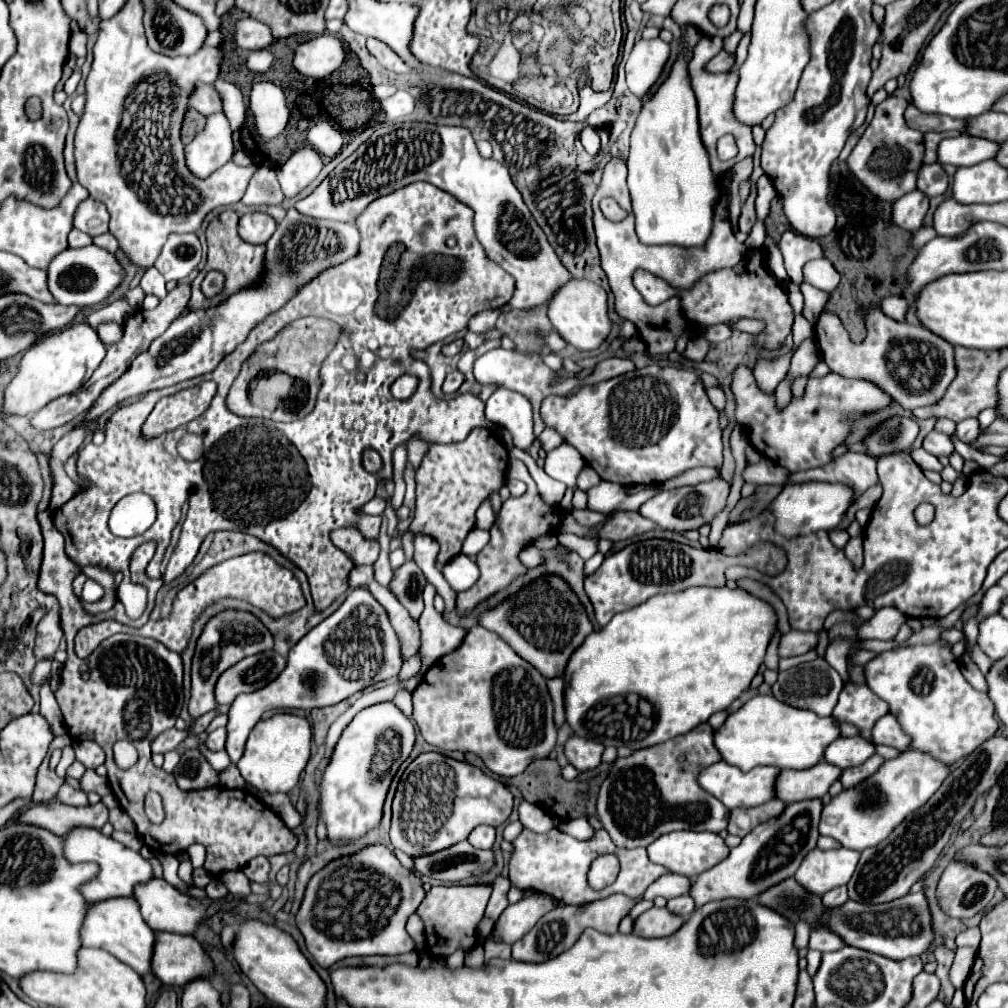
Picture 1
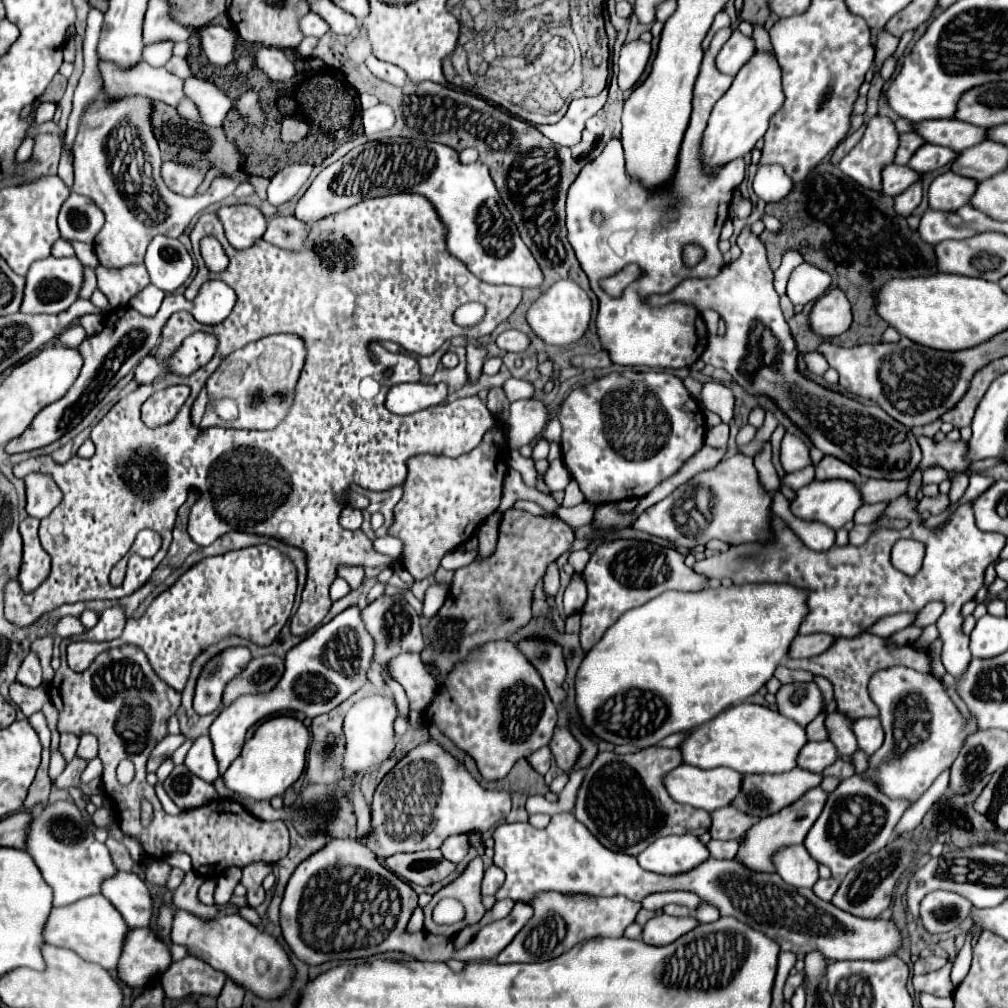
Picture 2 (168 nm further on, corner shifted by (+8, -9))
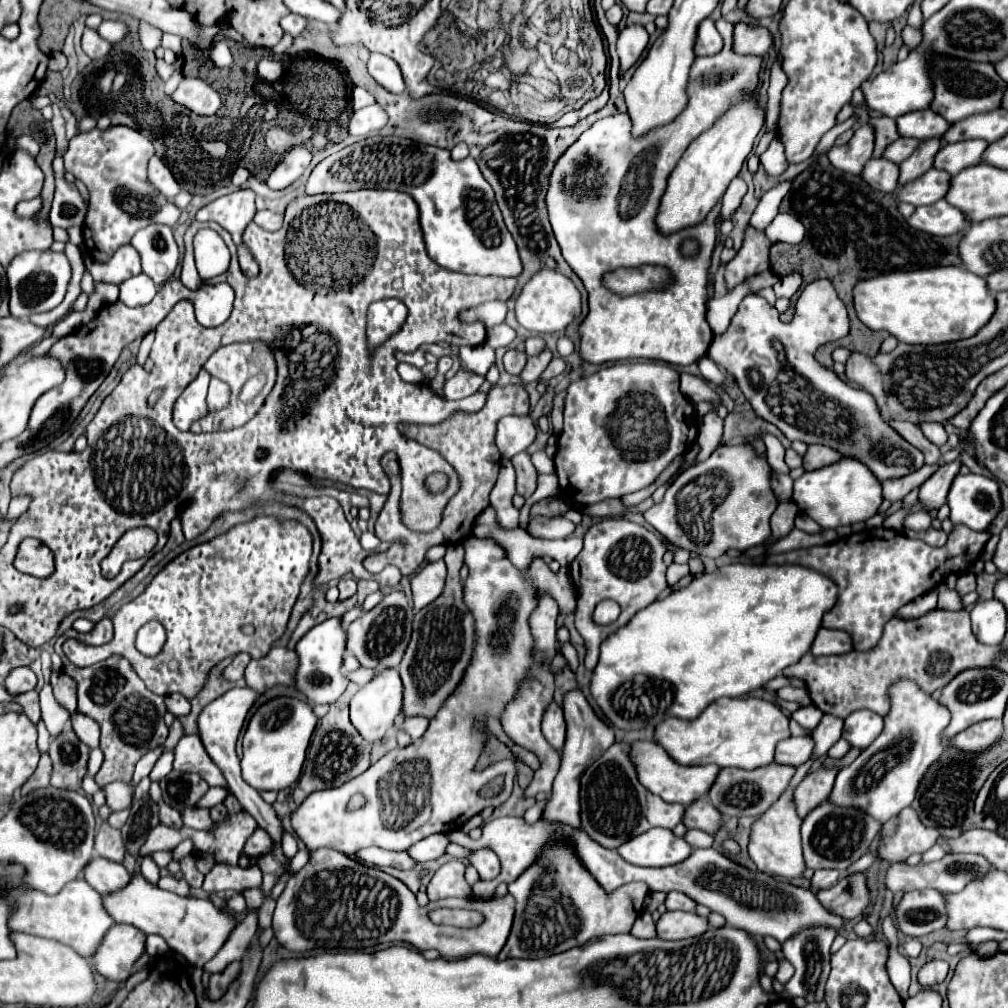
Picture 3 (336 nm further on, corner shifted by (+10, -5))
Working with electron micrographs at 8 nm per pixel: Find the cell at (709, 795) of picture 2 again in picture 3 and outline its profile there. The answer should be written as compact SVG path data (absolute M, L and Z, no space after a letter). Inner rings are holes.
M652 739L630 743L630 761L634 761L634 767L636 767L636 773L638 773L638 781L650 793L662 797L668 803L682 803L682 805L690 805L692 801L704 797L708 793L710 785L714 783L718 771L720 771L718 765L700 765L700 767L684 767L684 765L678 765Z

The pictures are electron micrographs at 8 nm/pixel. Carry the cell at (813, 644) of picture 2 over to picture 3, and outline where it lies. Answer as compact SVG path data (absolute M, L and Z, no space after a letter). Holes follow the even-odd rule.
M820 629L812 649L814 655L844 655L852 651L852 637L846 631L840 629Z

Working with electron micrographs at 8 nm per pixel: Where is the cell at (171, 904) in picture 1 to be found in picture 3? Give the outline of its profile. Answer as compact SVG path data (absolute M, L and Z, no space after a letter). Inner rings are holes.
M94 857L90 865L86 865L82 875L100 895L108 895L114 889L122 889L130 881L130 873L124 869L122 863L104 857Z

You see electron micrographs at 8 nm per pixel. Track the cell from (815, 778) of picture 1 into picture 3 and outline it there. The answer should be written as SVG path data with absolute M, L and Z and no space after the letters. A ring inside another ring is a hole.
M778 763L766 765L762 769L752 769L752 771L736 769L736 767L720 769L714 785L710 787L708 801L726 819L730 819L730 817L744 817L744 815L758 817L758 815L762 815L784 793L784 789L788 787L794 771L796 771L794 767L790 767L790 765L778 765Z

